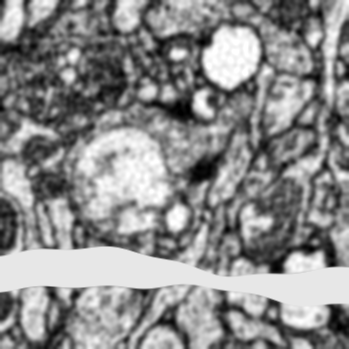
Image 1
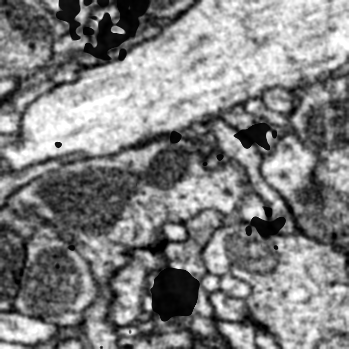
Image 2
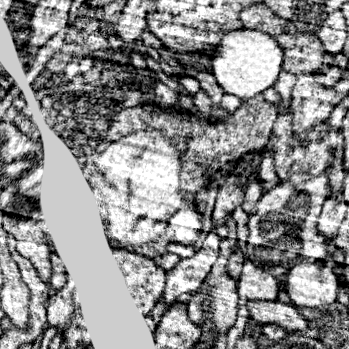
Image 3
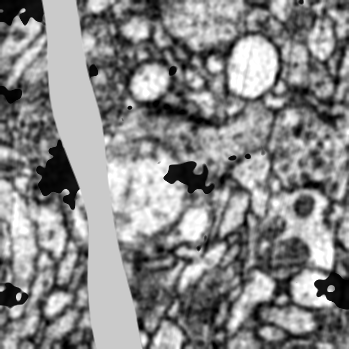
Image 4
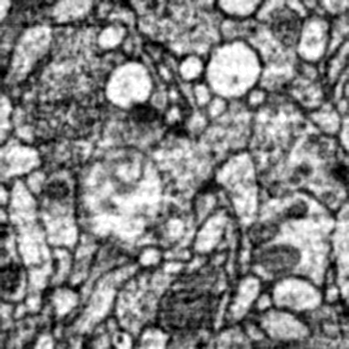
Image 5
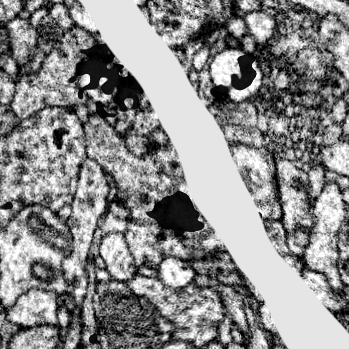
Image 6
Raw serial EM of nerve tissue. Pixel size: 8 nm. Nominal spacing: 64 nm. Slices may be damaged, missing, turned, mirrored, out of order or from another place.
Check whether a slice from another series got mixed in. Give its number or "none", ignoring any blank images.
2

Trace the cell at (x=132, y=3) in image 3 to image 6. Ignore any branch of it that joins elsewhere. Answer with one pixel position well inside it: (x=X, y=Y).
(x=259, y=25)

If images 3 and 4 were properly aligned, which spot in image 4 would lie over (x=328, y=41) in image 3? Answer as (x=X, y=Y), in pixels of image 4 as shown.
(x=317, y=49)

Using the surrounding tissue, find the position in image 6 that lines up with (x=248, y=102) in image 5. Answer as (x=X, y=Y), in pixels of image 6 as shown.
(x=85, y=111)

